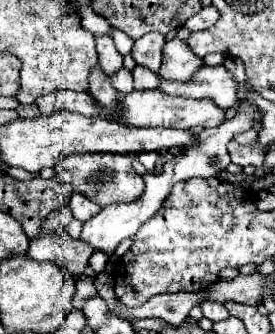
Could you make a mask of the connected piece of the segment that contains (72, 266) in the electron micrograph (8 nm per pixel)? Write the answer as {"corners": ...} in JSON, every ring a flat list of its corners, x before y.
{"corners":[[67,236,31,240,31,246,29,246,31,258,35,258,37,262,51,260,57,266,63,266,75,278,85,274,91,254,93,254,91,246,83,246,81,240,71,240]]}

